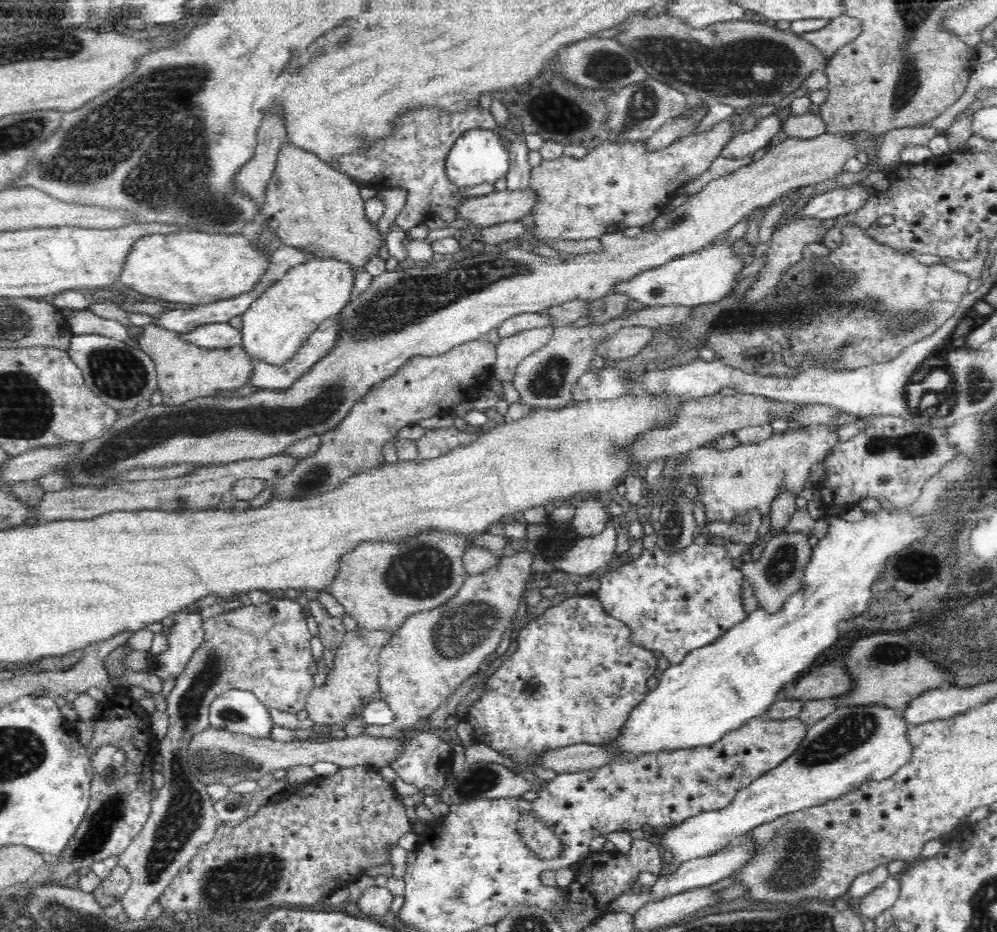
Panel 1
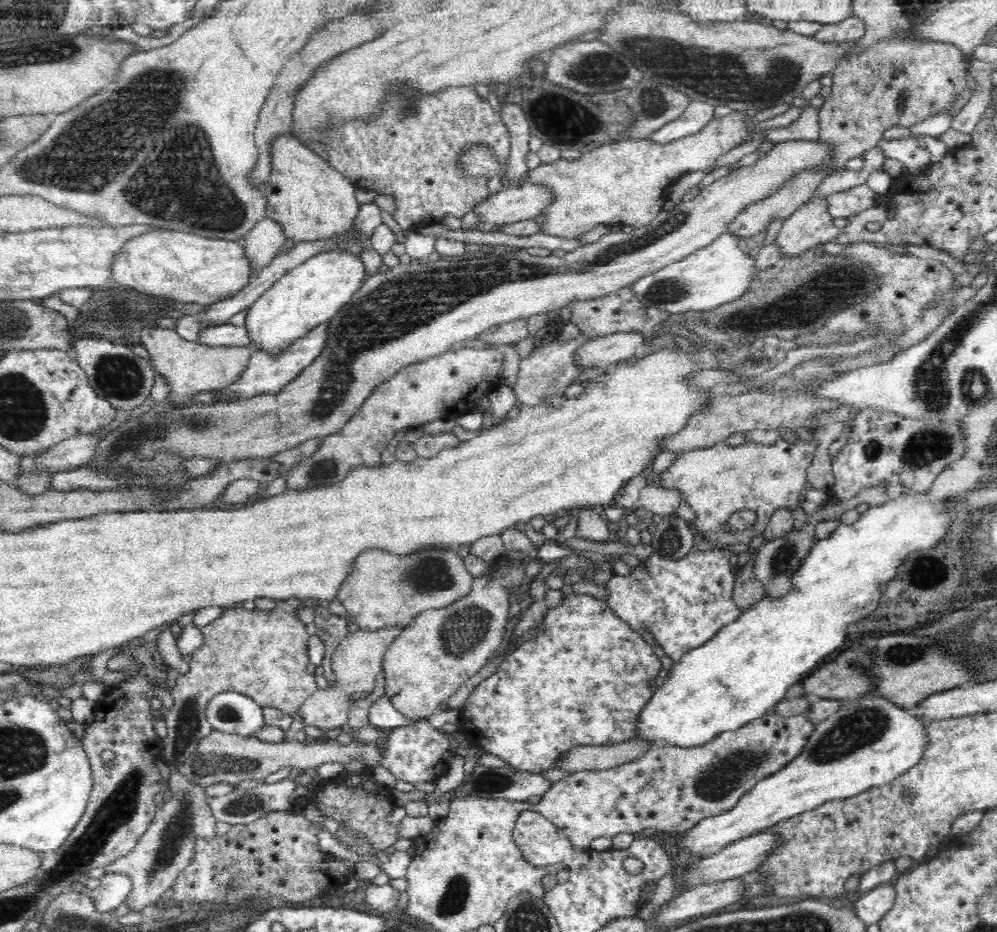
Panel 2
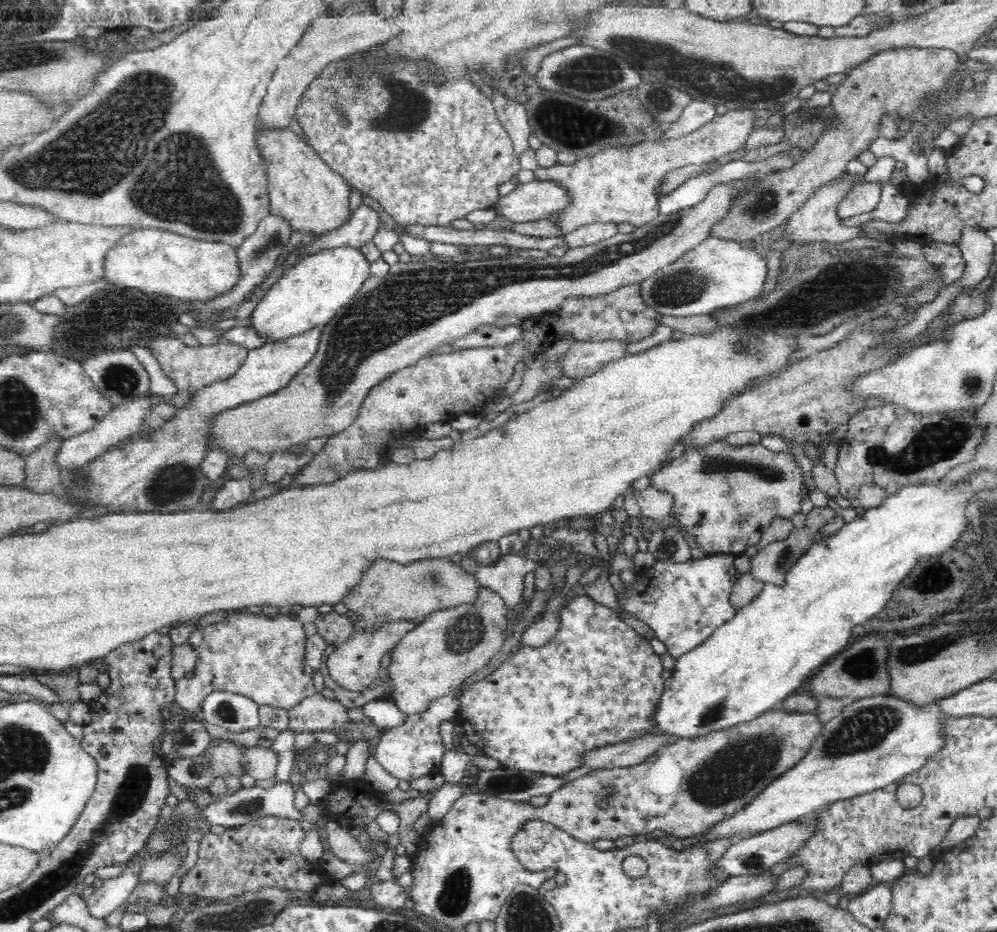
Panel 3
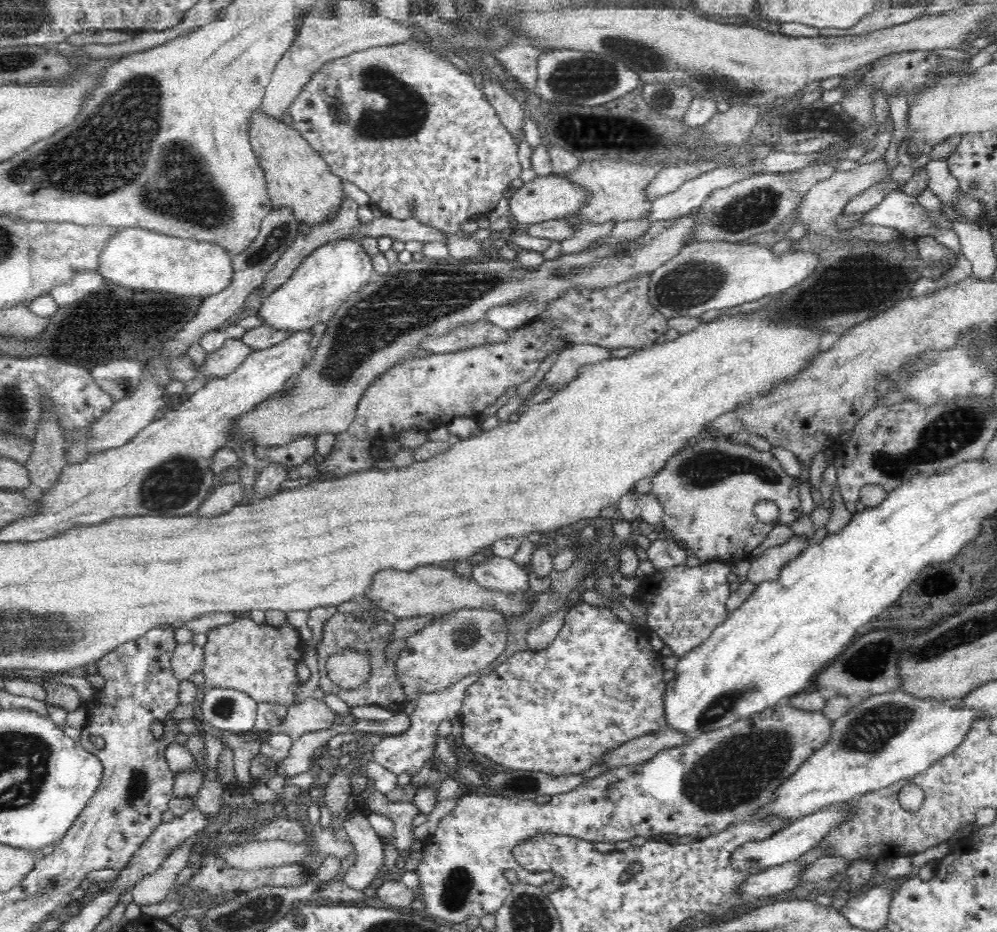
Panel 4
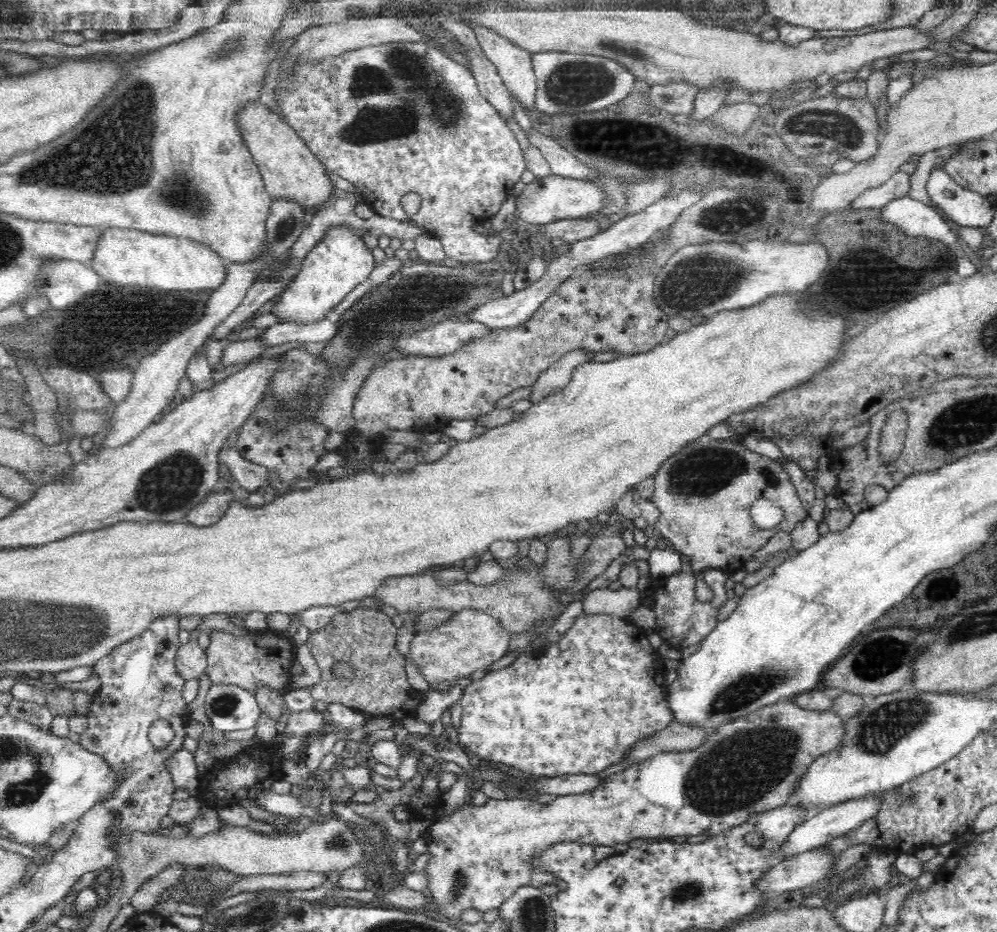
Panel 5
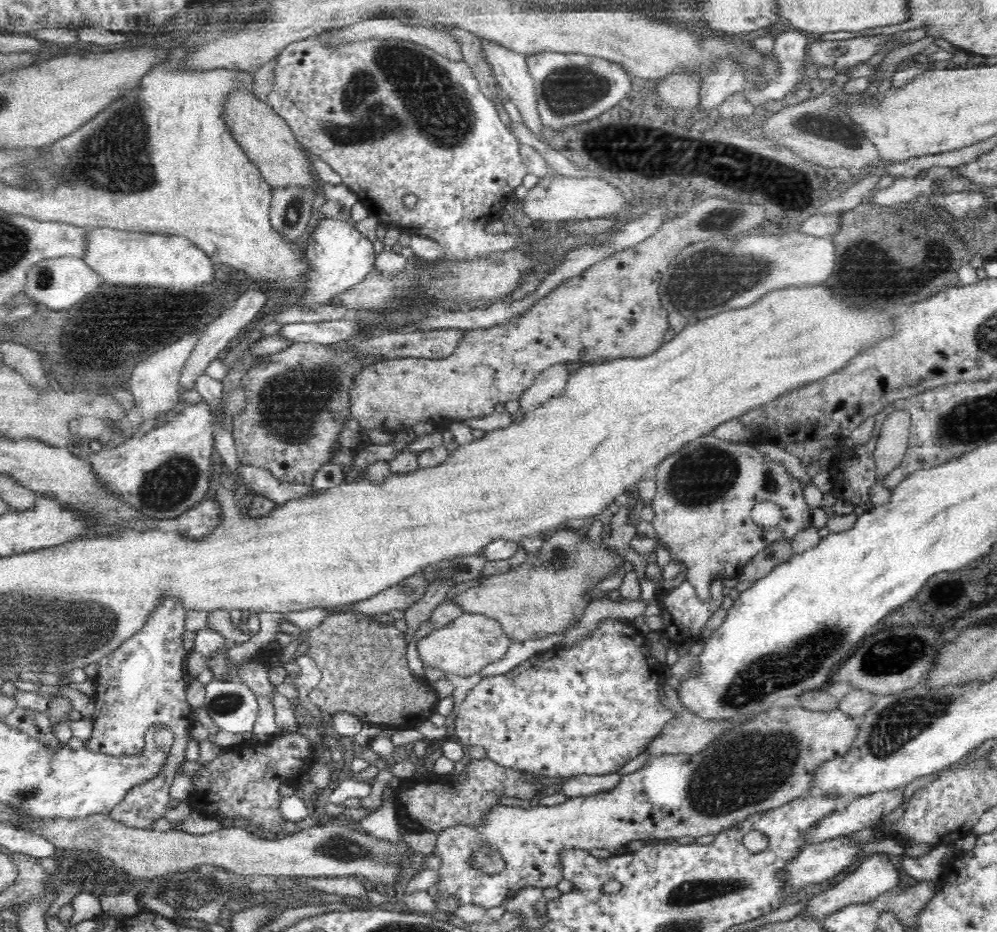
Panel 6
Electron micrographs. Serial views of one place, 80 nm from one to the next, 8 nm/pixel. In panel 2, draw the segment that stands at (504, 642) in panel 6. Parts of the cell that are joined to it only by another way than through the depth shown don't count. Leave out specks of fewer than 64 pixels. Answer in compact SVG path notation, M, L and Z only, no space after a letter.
M520 560L518 566L508 564L498 570L490 568L490 575L473 577L470 594L446 607L421 612L414 622L408 624L400 632L400 636L392 641L383 654L381 670L385 678L384 696L390 699L396 710L413 720L430 716L438 712L438 706L450 698L463 682L488 664L491 654L500 646L505 636L510 614L510 590L520 590L522 580L526 576L525 562L527 560Z

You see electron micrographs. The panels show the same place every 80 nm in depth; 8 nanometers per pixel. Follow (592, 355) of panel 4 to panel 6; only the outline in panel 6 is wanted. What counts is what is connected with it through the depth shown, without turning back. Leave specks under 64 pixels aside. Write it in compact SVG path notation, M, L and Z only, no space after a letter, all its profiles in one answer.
M564 362L542 371L518 399L520 409L517 417L529 410L537 409L551 398L558 396L563 391L570 375L568 363Z

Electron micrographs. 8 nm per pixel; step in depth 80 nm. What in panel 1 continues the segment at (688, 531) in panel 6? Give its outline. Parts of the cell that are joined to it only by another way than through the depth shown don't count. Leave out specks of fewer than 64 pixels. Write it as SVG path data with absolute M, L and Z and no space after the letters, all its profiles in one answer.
M834 421L820 424L810 424L800 428L788 428L784 433L774 433L770 438L760 443L739 444L730 450L698 447L690 450L688 460L682 466L682 474L694 478L700 484L700 502L706 506L706 516L710 522L736 522L736 519L749 514L750 510L757 509L763 516L768 516L770 506L781 494L797 497L804 490L809 480L812 466L818 460L833 450L838 442L838 427Z

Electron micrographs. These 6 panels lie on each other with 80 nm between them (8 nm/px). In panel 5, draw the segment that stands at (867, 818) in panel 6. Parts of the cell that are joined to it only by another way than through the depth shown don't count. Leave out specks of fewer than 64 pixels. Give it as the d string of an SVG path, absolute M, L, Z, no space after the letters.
M870 795L821 809L813 815L810 815L804 823L797 824L796 828L790 832L788 842L781 848L781 855L789 859L792 858L792 856L796 856L796 854L806 852L806 850L823 847L827 842L830 842L830 840L843 836L843 834L850 829L860 826L867 818L873 818L878 812L879 806L879 796Z

